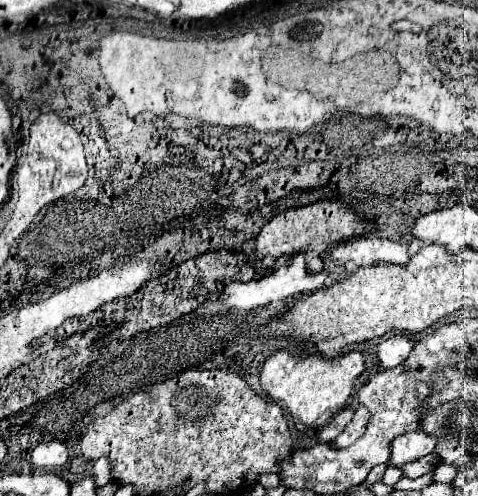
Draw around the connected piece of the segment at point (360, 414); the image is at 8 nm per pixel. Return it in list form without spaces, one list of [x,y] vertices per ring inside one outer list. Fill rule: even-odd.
[[[359,405],[359,407],[355,409],[353,419],[347,423],[347,429],[343,429],[343,433],[341,433],[331,445],[337,447],[337,449],[343,449],[343,447],[353,445],[353,443],[365,433],[367,423],[369,423],[369,409],[363,407],[363,405]]]

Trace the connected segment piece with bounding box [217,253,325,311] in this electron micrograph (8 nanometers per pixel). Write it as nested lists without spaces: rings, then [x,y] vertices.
[[[293,255],[293,257],[279,257],[267,273],[263,273],[261,277],[257,279],[251,279],[247,283],[229,283],[225,285],[223,291],[219,291],[217,295],[217,301],[223,305],[223,307],[233,307],[237,311],[253,311],[253,309],[259,309],[259,307],[265,307],[273,301],[281,301],[281,299],[287,299],[291,295],[299,295],[299,293],[313,293],[317,289],[323,287],[323,281],[325,281],[325,275],[323,273],[317,273],[317,275],[311,275],[305,271],[305,259],[303,255]]]

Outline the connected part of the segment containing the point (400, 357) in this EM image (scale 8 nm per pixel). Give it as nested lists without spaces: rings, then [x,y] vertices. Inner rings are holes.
[[[395,335],[377,345],[377,357],[379,357],[379,371],[393,369],[395,365],[403,363],[407,355],[413,349],[413,341],[407,335]]]

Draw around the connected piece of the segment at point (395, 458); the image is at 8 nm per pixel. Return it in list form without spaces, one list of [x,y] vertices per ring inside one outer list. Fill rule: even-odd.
[[[411,431],[411,433],[405,433],[401,437],[395,437],[391,441],[391,457],[387,461],[387,465],[391,467],[401,467],[405,463],[411,463],[411,461],[417,461],[419,457],[423,455],[429,455],[435,447],[437,439],[427,435],[427,433],[421,433],[421,431]]]

